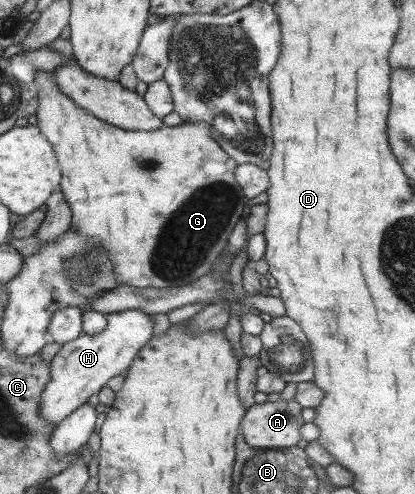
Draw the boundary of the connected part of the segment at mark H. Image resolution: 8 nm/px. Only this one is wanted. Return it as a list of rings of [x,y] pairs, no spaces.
[[[136,309],[106,314],[106,327],[100,333],[84,334],[63,343],[49,361],[51,381],[44,386],[44,391],[40,394],[40,419],[55,426],[72,414],[72,411],[76,411],[82,403],[86,403],[90,395],[98,394],[106,381],[122,371],[126,372],[136,353],[153,337],[150,335],[153,325],[148,321],[148,316]]]

